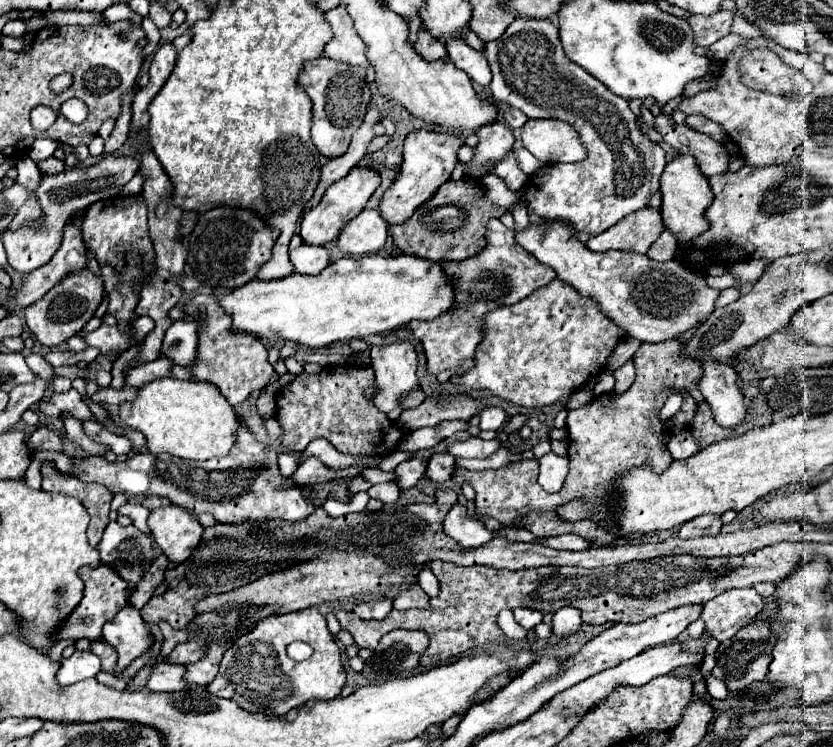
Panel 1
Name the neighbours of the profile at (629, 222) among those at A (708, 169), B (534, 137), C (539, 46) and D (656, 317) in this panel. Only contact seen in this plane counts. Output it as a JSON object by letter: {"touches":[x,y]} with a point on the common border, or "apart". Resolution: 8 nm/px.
{"A":"apart","B":"apart","C":{"touches":[619,221]},"D":{"touches":[614,249]}}

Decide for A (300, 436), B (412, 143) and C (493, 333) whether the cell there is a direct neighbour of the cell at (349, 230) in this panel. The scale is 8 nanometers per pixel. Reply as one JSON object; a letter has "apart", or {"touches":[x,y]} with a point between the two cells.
{"A":"apart","B":{"touches":[383,217]},"C":"apart"}

